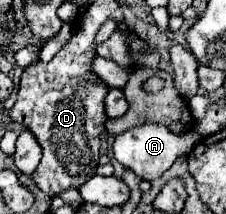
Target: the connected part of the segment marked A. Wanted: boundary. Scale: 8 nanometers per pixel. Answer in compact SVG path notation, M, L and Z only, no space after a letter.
M142 124L138 128L132 128L120 136L116 136L114 140L114 156L116 160L124 166L130 168L134 174L138 174L140 178L152 182L156 178L160 178L178 156L186 156L192 152L192 148L198 144L200 136L190 130L184 134L172 134L166 126L162 124Z

